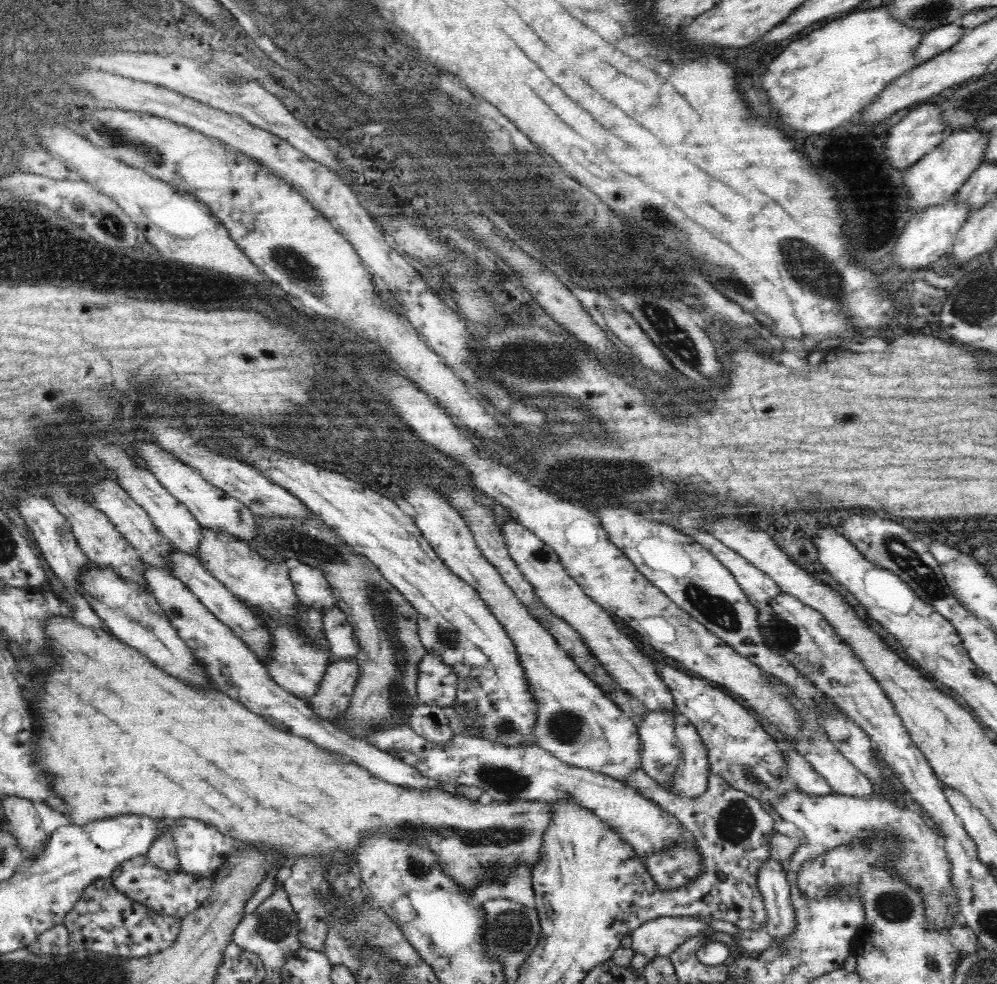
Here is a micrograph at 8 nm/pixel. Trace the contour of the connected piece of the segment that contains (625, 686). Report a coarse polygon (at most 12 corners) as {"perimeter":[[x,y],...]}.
{"perimeter":[[517,520],[506,549],[540,602],[649,710],[672,693],[557,552]]}

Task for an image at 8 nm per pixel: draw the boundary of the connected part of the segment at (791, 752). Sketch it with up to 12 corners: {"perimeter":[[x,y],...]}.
{"perimeter":[[784,741],[780,756],[796,788],[810,795],[833,793],[830,783]]}

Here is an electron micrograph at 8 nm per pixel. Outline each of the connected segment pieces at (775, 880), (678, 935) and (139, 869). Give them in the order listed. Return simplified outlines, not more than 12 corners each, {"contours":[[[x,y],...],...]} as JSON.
{"contours":[[[770,857],[758,889],[768,912],[766,931],[784,939],[795,912],[784,866]],[[661,917],[642,924],[631,948],[648,962],[669,957],[708,926]],[[129,858],[110,878],[157,916],[184,920],[212,898],[215,878]]]}

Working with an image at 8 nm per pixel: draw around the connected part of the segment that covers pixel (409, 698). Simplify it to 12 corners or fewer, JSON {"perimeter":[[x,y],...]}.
{"perimeter":[[312,512],[254,539],[320,569],[360,647],[349,735],[408,724],[416,608]]}

